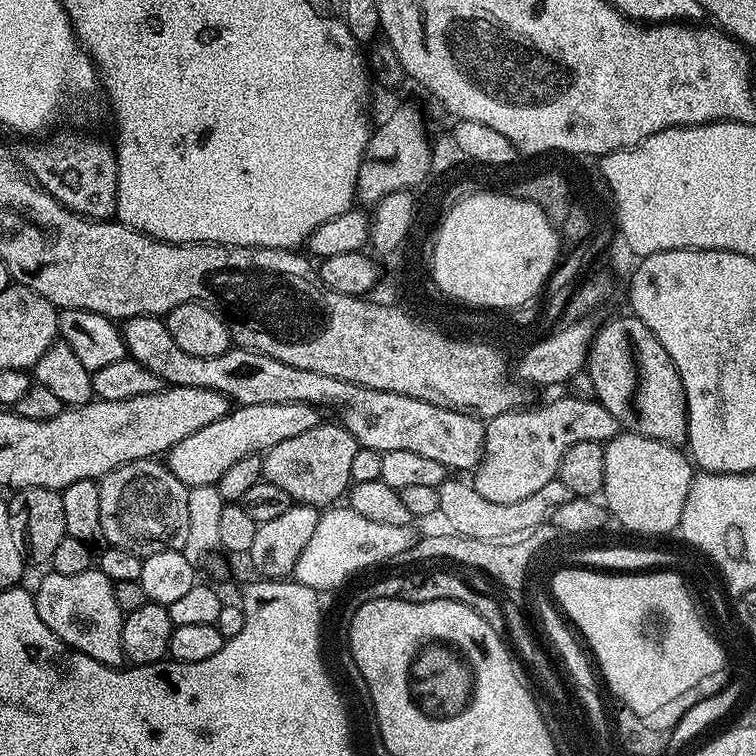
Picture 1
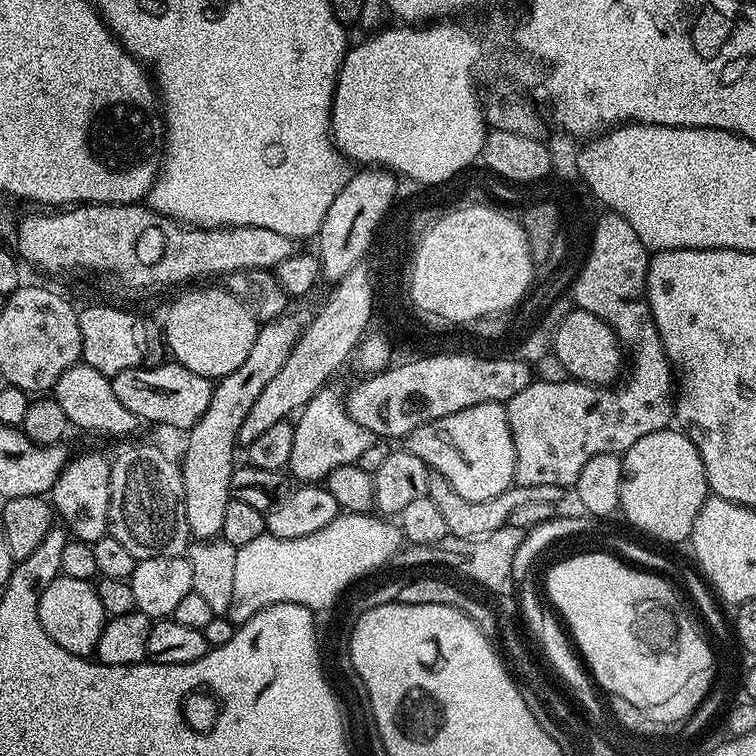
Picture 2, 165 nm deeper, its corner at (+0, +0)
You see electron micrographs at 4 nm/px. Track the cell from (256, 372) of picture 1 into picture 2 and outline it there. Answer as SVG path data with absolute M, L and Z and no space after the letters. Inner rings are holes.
M482 402L478 406L463 408L449 416L426 422L409 434L406 438L406 448L418 458L422 458L422 462L429 470L442 474L448 485L463 500L470 502L486 502L490 498L498 498L498 494L507 492L513 487L516 479L514 438L510 434L507 407L500 402Z

